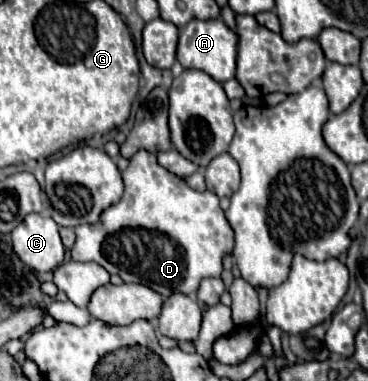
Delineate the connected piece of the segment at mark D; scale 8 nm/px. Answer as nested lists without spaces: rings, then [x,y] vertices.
[[[139,150],[123,172],[125,194],[121,202],[109,206],[95,224],[83,224],[75,228],[77,242],[71,248],[71,256],[77,262],[97,262],[109,274],[121,276],[123,282],[143,284],[161,296],[171,296],[175,292],[193,296],[203,278],[219,278],[223,272],[221,260],[225,254],[233,252],[235,240],[233,230],[219,206],[219,198],[211,192],[197,192],[187,186],[185,178],[167,172],[159,162],[157,154]]]

